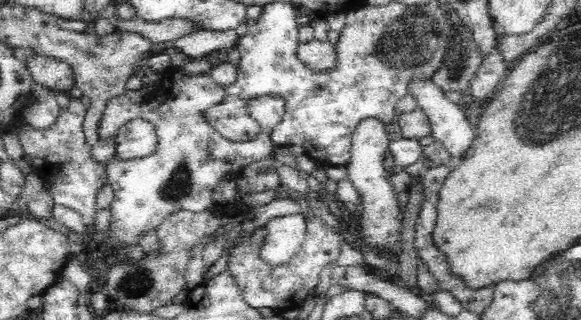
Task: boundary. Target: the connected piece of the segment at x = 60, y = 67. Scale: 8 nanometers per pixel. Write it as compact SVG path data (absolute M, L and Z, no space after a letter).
M33 53L25 62L32 80L43 86L63 92L75 84L73 68L61 60Z

